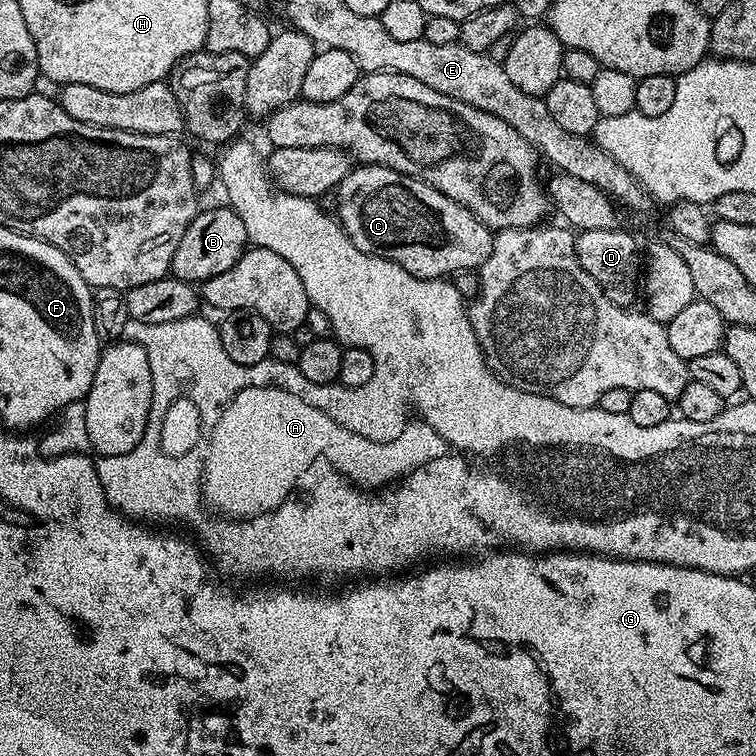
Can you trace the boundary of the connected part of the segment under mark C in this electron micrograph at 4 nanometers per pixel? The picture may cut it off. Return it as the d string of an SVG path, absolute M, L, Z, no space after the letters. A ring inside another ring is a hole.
M366 164L363 166L353 167L348 173L348 177L340 183L338 189L340 197L340 210L338 213L338 223L344 229L350 242L354 242L354 246L358 246L358 250L362 250L371 256L381 256L384 260L394 262L398 266L402 266L402 270L406 270L410 274L414 274L423 280L439 280L441 278L455 277L457 272L466 272L469 270L479 269L485 258L490 254L493 233L486 227L480 219L476 217L470 210L466 210L458 202L454 202L454 198L446 198L446 194L442 194L434 186L430 186L425 180L417 180L415 176L404 176L401 172L395 172L389 168L383 168L380 164Z

